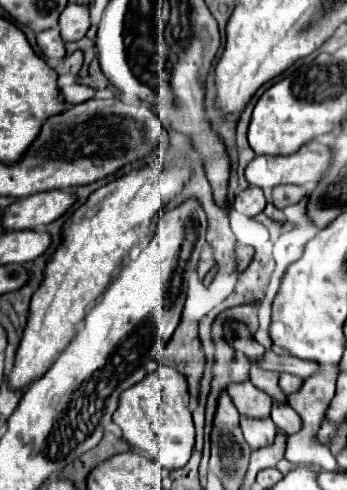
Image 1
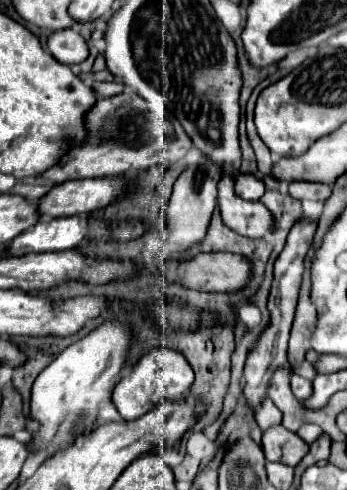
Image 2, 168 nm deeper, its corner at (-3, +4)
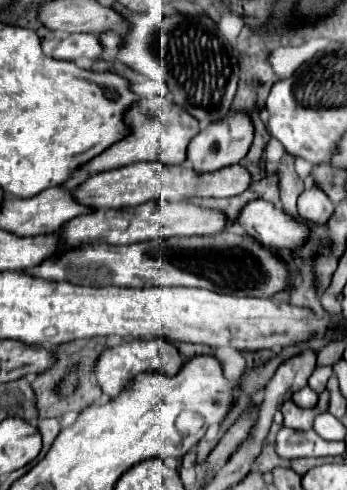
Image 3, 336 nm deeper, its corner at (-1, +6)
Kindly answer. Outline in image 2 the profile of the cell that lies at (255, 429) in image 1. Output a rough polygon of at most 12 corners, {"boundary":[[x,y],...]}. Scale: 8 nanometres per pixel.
{"boundary":[[284,426],[264,430],[266,460],[298,466],[310,444]]}

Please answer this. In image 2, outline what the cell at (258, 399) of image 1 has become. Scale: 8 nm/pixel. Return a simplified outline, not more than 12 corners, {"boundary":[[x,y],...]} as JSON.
{"boundary":[[270,398],[256,410],[258,426],[266,430],[282,422],[282,412]]}

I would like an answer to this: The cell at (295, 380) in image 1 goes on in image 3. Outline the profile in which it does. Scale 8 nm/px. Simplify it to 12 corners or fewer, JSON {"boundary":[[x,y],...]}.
{"boundary":[[304,386],[292,400],[300,408],[312,408],[318,402],[318,394]]}

